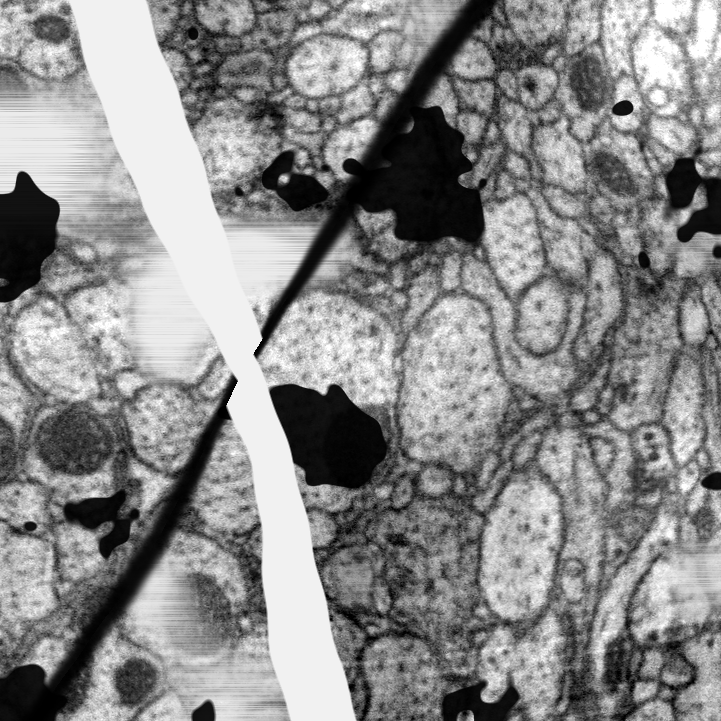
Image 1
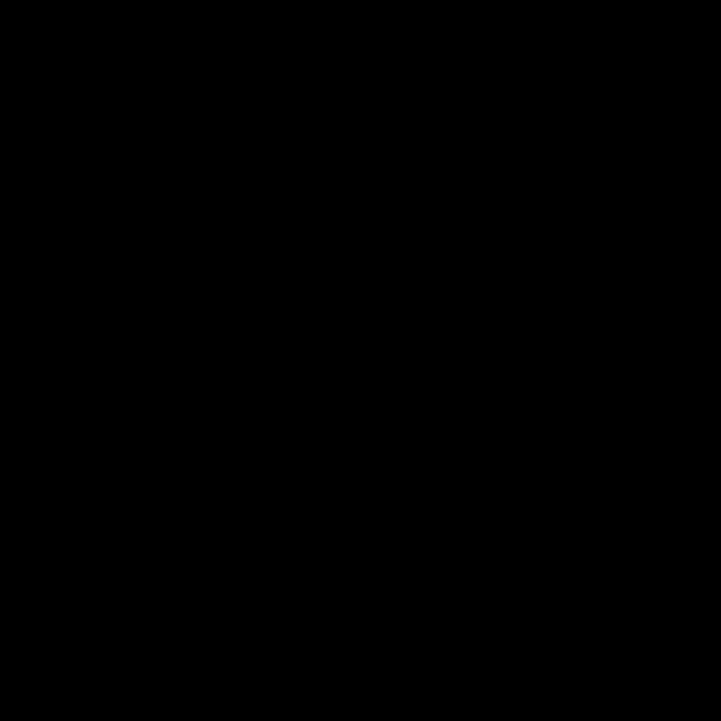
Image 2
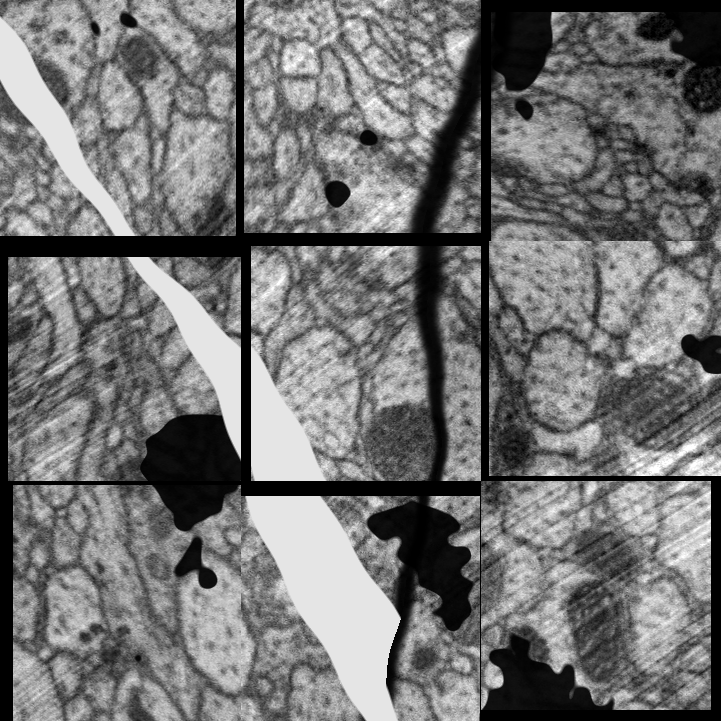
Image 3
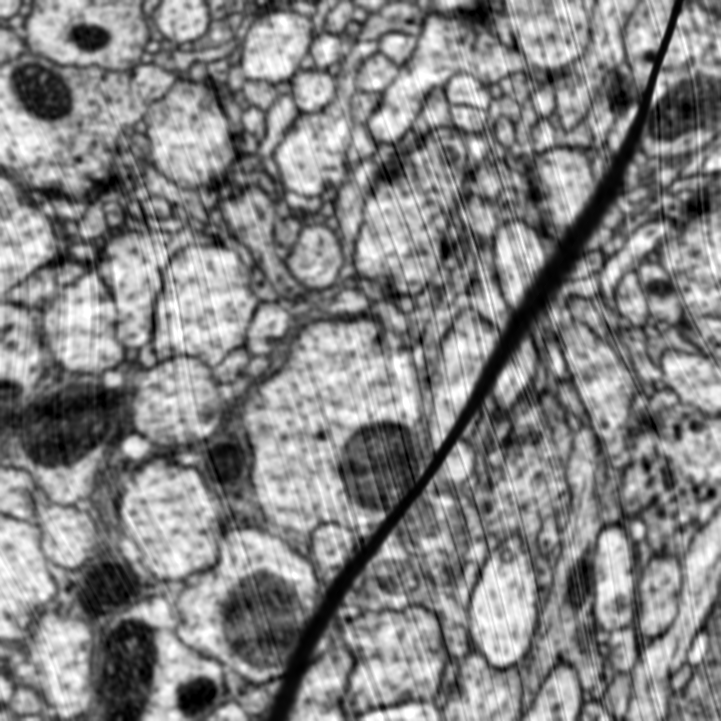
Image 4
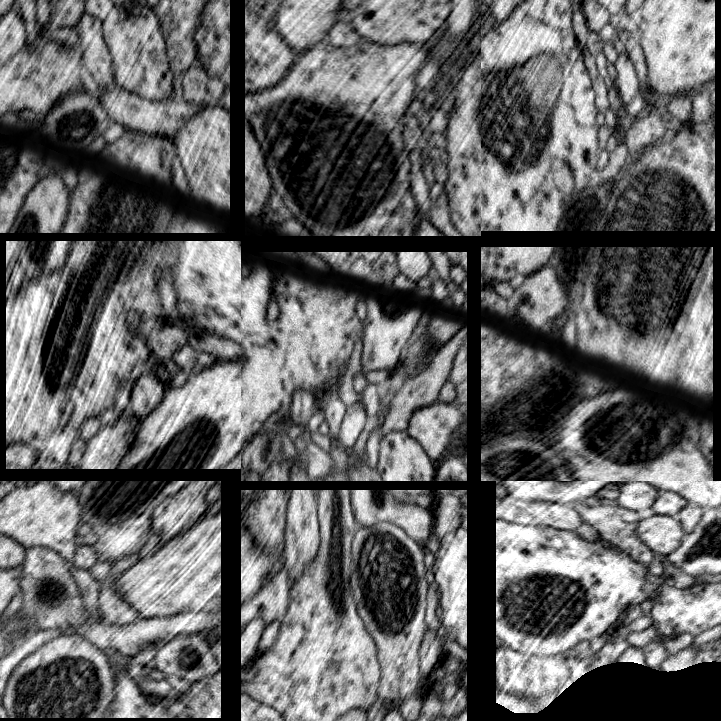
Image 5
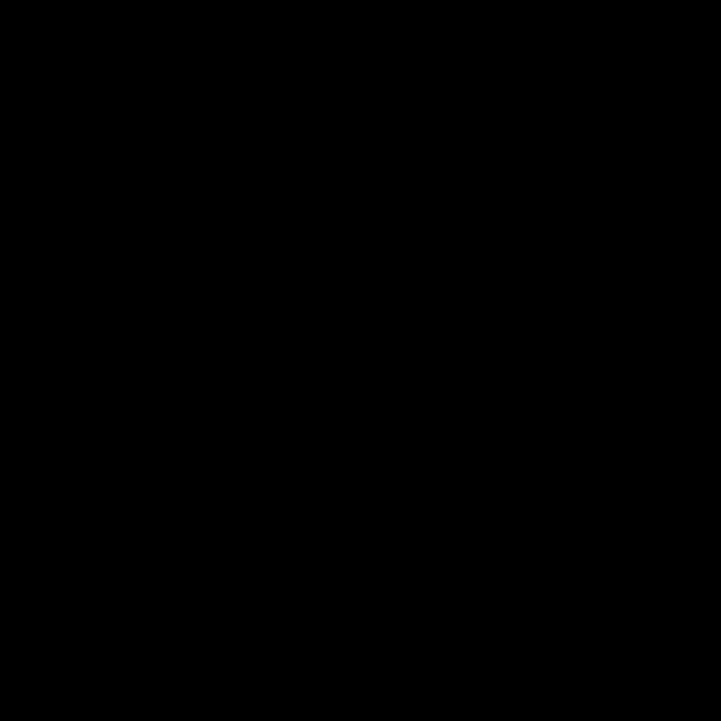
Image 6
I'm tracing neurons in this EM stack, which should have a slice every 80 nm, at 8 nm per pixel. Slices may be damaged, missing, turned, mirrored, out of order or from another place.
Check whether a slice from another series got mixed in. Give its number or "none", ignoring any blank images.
5

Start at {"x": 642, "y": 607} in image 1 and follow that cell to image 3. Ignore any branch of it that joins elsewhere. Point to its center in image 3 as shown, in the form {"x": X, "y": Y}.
{"x": 75, "y": 626}

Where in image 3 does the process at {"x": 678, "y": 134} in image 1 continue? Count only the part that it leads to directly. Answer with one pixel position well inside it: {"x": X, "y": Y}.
{"x": 85, "y": 126}

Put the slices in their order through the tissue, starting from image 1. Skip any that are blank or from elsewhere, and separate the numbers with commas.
1, 3, 4

